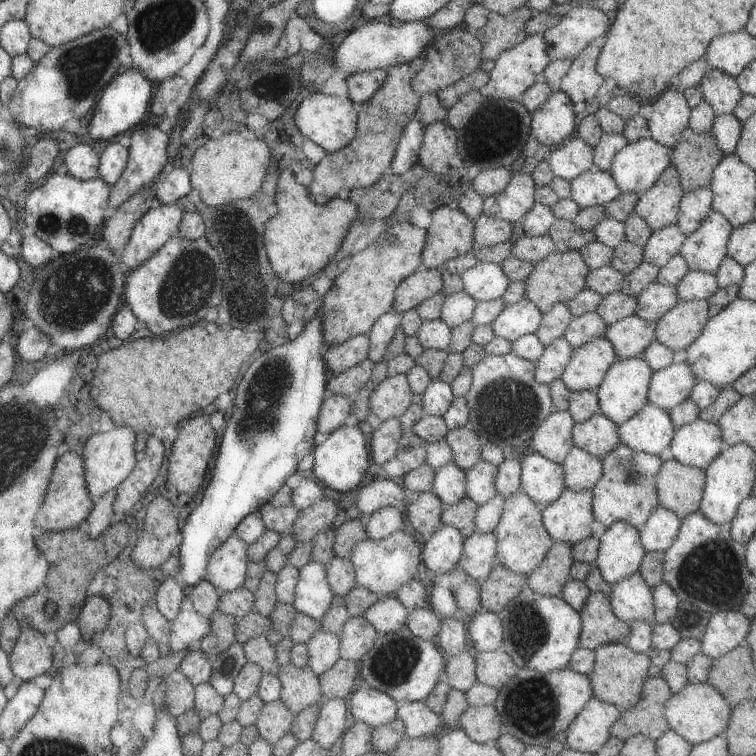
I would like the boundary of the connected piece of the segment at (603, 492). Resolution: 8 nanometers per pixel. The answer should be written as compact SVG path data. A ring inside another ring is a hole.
M618 443L601 459L601 476L590 489L592 493L592 516L605 528L622 521L639 531L651 512L658 508L658 499L654 486L654 475L662 461L657 455L634 452Z

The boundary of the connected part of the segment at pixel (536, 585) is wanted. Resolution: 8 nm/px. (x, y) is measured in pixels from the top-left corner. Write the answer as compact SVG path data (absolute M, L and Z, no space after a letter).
M553 541L541 563L526 576L527 587L541 595L558 597L568 579L568 571L574 562L570 551L572 546L562 541Z

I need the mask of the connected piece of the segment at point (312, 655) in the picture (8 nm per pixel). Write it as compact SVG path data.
M318 629L305 643L308 667L317 677L325 673L340 658L338 636Z

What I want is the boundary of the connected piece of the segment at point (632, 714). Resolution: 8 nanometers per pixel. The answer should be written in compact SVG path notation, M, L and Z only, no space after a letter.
M647 677L642 683L640 700L629 709L621 712L615 723L609 728L610 737L623 742L632 735L641 734L655 741L665 732L668 732L666 721L662 716L663 704L672 696L667 684L660 677Z

